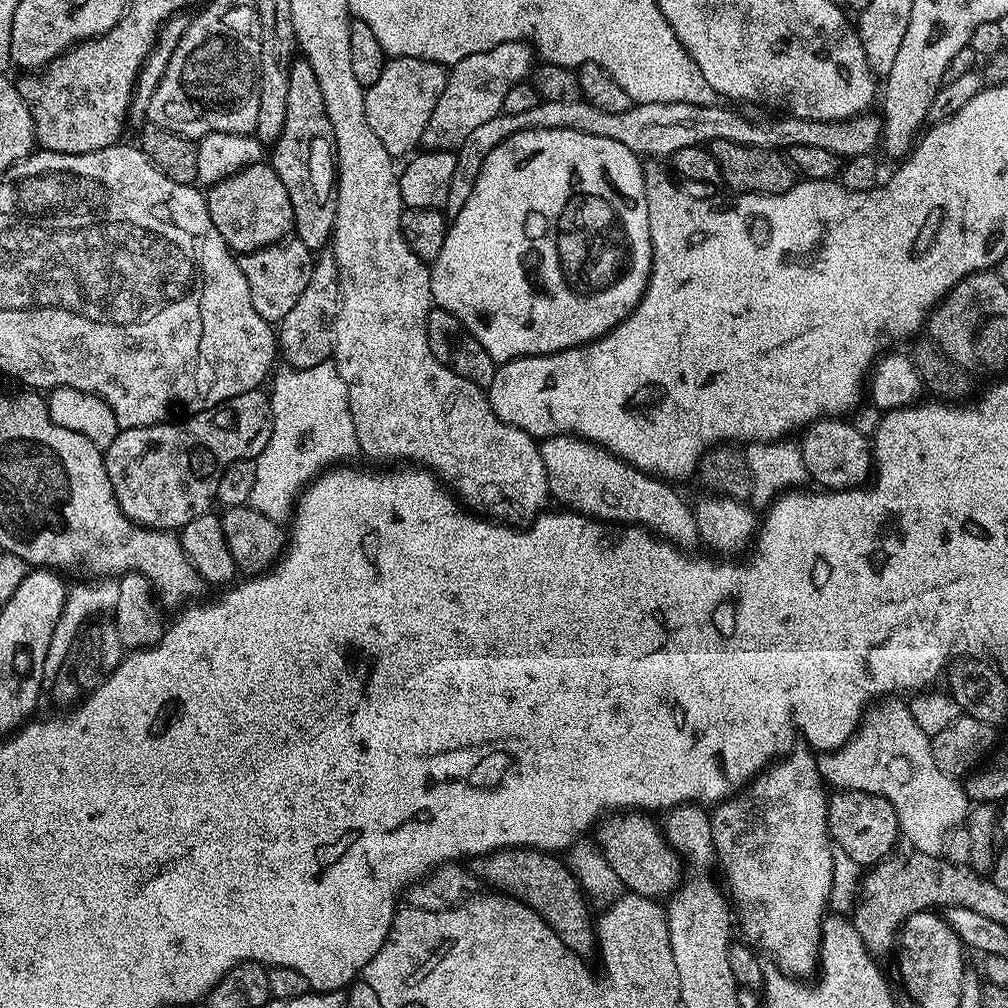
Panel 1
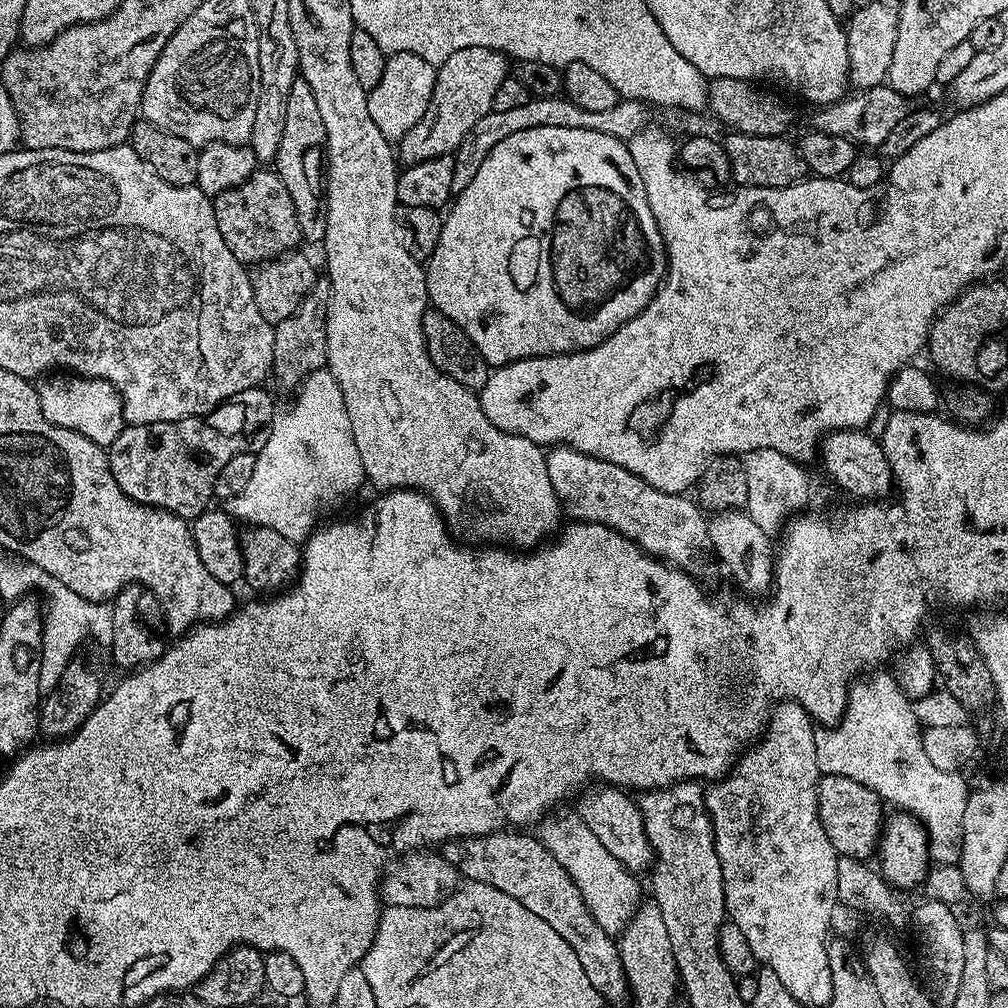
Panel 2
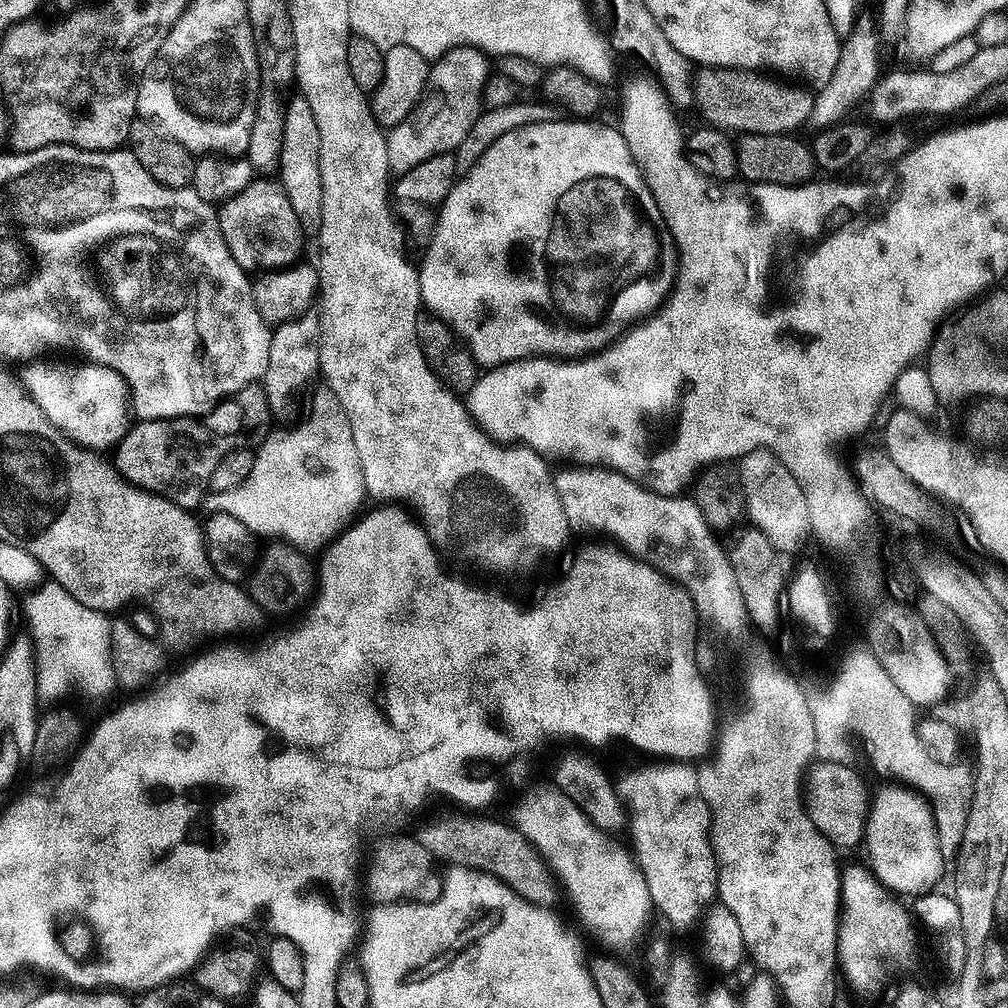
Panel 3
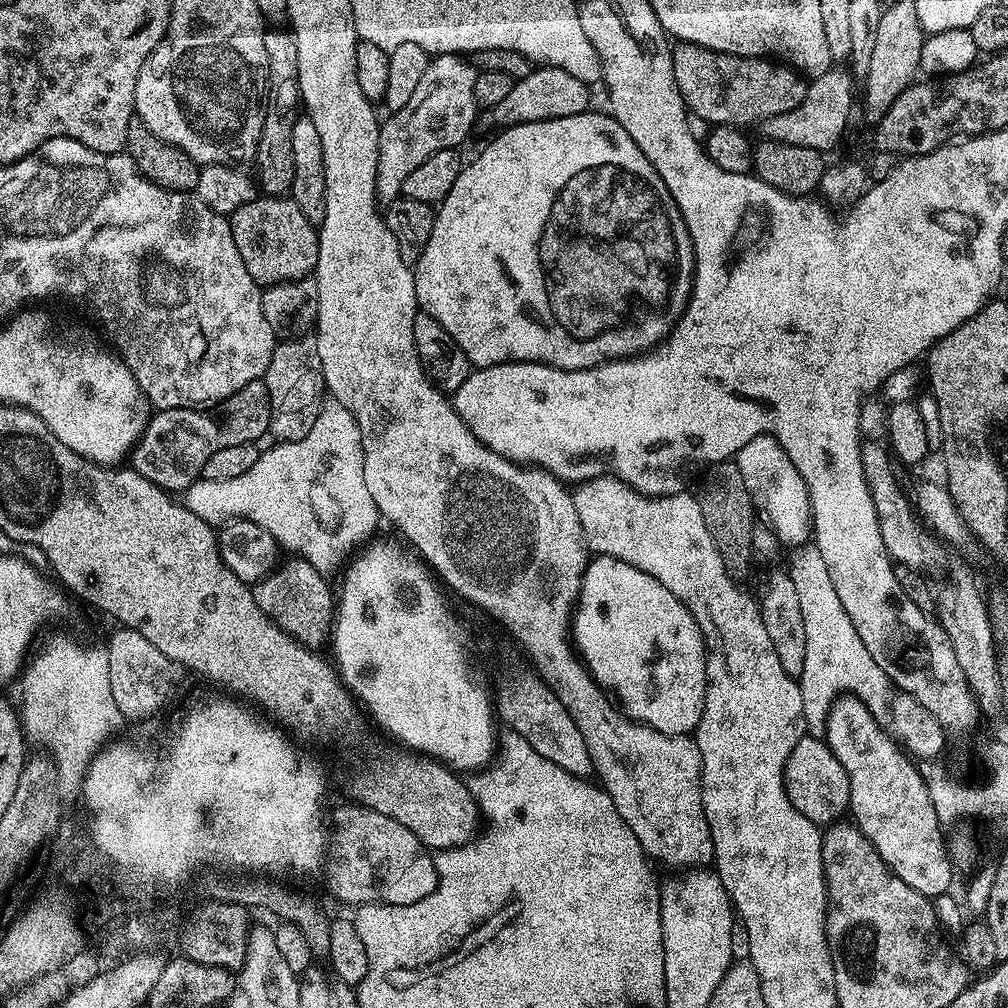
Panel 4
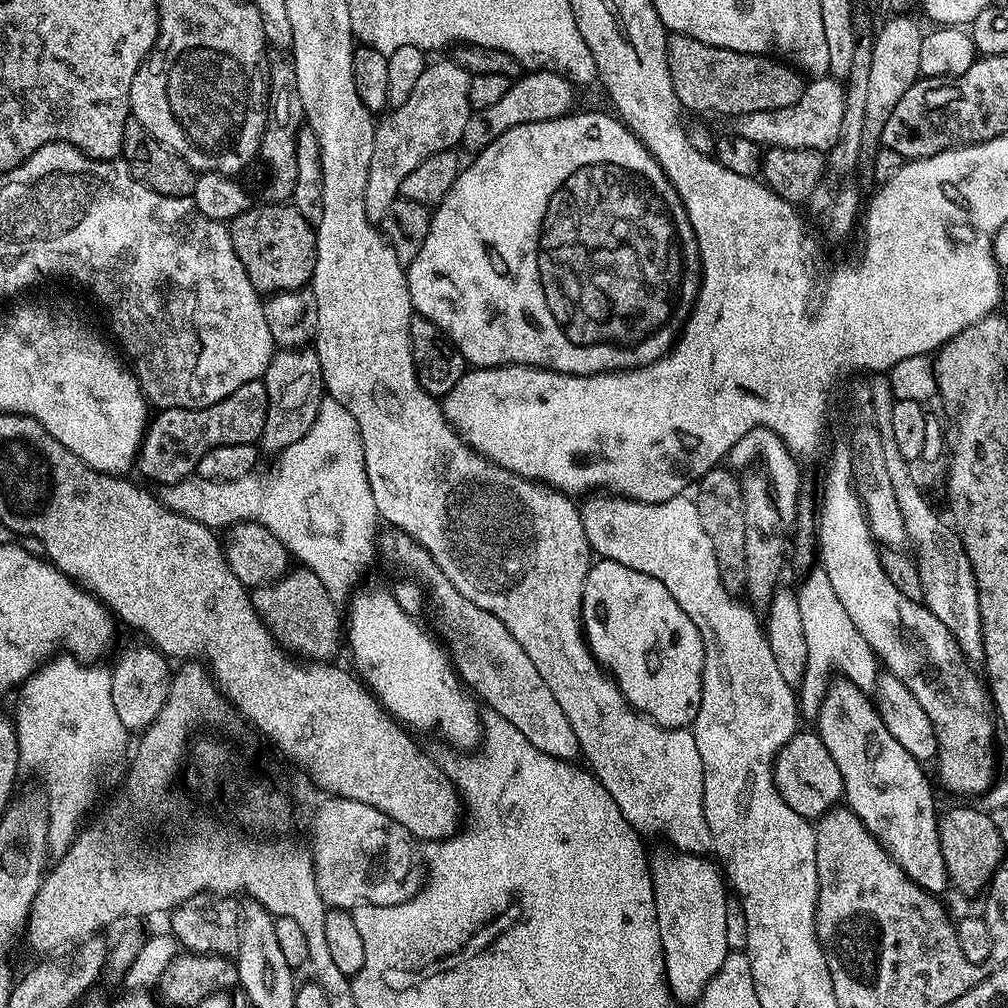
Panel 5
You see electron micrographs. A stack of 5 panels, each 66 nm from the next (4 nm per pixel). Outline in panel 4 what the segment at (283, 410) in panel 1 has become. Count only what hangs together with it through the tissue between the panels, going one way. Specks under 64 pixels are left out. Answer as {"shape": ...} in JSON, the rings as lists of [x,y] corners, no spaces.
{"shape":[[[325,399],[310,434],[271,446],[261,451],[258,462],[242,478],[226,482],[201,478],[186,489],[182,502],[202,522],[213,526],[229,520],[254,522],[271,534],[281,549],[289,548],[289,553],[310,562],[314,570],[331,574],[341,567],[344,552],[359,549],[381,519],[370,490],[366,490],[362,434],[354,414],[342,402]]]}

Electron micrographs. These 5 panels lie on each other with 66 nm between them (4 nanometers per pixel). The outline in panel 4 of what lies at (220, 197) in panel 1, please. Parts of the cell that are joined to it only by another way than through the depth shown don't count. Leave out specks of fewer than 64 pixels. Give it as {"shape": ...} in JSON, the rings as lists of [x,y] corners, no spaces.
{"shape":[[[257,195],[255,200],[246,202],[246,206],[238,206],[238,210],[230,213],[234,246],[238,246],[238,254],[242,254],[242,262],[246,262],[246,270],[250,270],[250,278],[254,278],[261,286],[281,284],[291,280],[303,280],[311,277],[316,271],[320,238],[317,225],[311,224],[298,210],[298,206],[287,195]]]}

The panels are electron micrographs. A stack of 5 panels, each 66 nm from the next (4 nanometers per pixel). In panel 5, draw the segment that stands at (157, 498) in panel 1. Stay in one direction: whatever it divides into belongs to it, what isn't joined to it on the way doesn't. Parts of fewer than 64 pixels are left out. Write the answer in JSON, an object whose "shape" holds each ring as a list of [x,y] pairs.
{"shape":[[[263,379],[251,380],[246,382],[246,386],[238,386],[234,394],[222,398],[222,402],[214,402],[214,406],[165,408],[157,411],[151,417],[144,441],[140,444],[138,469],[146,479],[153,480],[156,486],[187,480],[210,450],[218,446],[256,444],[264,432],[267,413],[268,395]]]}

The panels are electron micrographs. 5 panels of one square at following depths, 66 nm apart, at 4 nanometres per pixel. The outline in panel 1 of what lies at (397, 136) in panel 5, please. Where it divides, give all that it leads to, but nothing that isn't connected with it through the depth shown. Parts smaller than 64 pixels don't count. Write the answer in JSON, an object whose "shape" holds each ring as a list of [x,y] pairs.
{"shape":[[[507,40],[502,46],[475,52],[451,65],[448,81],[438,98],[438,106],[434,106],[434,114],[430,114],[430,122],[426,122],[420,144],[434,152],[450,152],[462,146],[473,129],[504,112],[506,94],[510,94],[515,84],[527,81],[533,67],[533,45],[519,40]]]}

